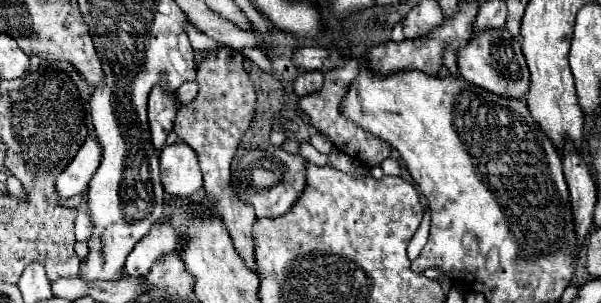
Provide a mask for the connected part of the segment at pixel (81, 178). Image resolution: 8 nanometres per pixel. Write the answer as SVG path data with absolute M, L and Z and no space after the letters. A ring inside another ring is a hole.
M87 139L81 149L77 151L75 159L69 163L69 167L59 173L57 177L57 191L63 199L69 199L77 193L87 191L87 183L91 179L91 175L97 171L101 163L101 145L97 143L97 139Z

